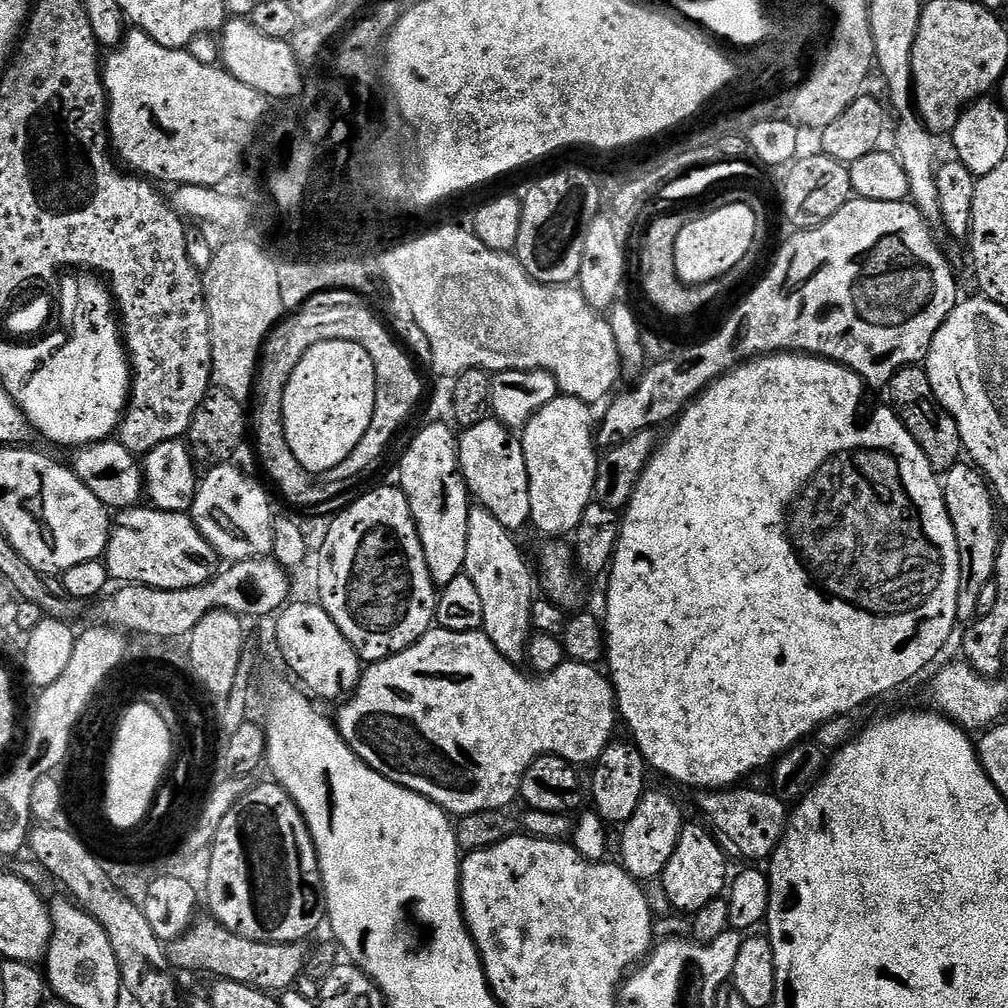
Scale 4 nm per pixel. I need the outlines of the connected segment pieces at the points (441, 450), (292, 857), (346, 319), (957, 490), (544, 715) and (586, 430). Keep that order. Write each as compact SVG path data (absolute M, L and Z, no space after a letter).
M428 424L408 444L400 460L398 487L410 502L418 538L426 554L430 578L438 586L461 576L466 562L466 534L470 493L460 472L460 449L453 425Z
M275 782L267 783L268 784L257 783L245 796L238 798L238 802L234 802L234 807L230 809L230 814L226 814L226 818L222 818L222 826L218 826L218 834L213 838L210 845L212 857L208 860L208 908L212 911L209 913L211 913L216 921L242 938L250 938L258 942L266 942L267 944L298 944L307 941L309 939L307 936L310 935L320 923L322 925L325 923L326 905L324 902L324 883L322 882L316 847L312 841L310 830L304 821L304 815L300 813L298 806L292 801L286 789L281 788L280 785Z
M328 304L325 308L305 306L295 314L280 321L272 333L264 341L264 351L260 357L260 366L254 389L256 417L250 420L251 427L256 428L256 452L264 463L264 468L284 487L284 496L290 503L300 503L308 508L311 504L324 504L332 500L342 490L342 484L335 478L329 479L329 484L315 484L315 479L294 458L286 442L286 426L284 425L284 391L290 382L290 374L294 374L294 366L306 354L310 346L327 340L349 340L358 342L370 354L375 362L376 373L380 380L419 380L422 378L418 369L412 365L412 360L404 356L400 344L388 333L388 328L368 308L360 304L348 304L339 308L336 304Z
M959 462L943 474L942 492L943 488L942 508L948 513L948 520L954 526L954 538L958 542L958 558L960 559L956 619L960 622L972 622L978 616L976 611L978 594L982 594L982 590L986 590L986 586L993 583L995 574L995 559L998 558L1002 539L1000 524L996 521L998 504L980 469L968 462Z
M436 626L429 630L417 644L411 644L406 650L388 656L385 660L369 663L363 669L360 685L356 687L356 691L339 705L341 706L340 713L334 716L334 723L340 730L341 738L348 743L350 750L354 750L354 754L358 754L362 762L366 762L366 766L370 766L390 782L411 792L422 794L453 817L463 818L476 813L504 810L509 807L507 804L512 799L515 801L519 797L524 771L539 756L560 756L574 766L591 765L604 753L604 749L613 739L612 731L615 730L616 724L618 725L616 689L612 687L611 679L599 667L566 662L558 666L558 670L539 678L533 678L527 671L519 672L516 668L519 667L513 661L506 659L483 631L455 632Z
M558 394L530 422L522 429L520 445L526 458L526 474L530 486L530 524L537 528L544 538L564 538L564 535L575 533L578 522L582 522L582 514L588 504L593 503L596 491L596 471L600 465L594 420L592 424L593 409L584 401Z

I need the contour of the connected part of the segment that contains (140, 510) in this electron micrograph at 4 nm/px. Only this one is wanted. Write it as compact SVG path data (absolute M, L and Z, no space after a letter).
M151 506L125 508L115 513L108 533L106 563L109 577L113 581L120 580L116 582L124 584L145 584L162 590L186 590L190 586L202 586L218 571L218 557L214 546L201 534L196 521L189 513L164 512L160 508Z

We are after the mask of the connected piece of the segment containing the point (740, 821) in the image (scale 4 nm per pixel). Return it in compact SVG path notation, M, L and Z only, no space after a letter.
M748 786L701 791L700 812L705 816L703 819L714 833L716 841L729 857L741 856L744 862L764 862L771 858L780 845L790 812L779 795L744 787Z

